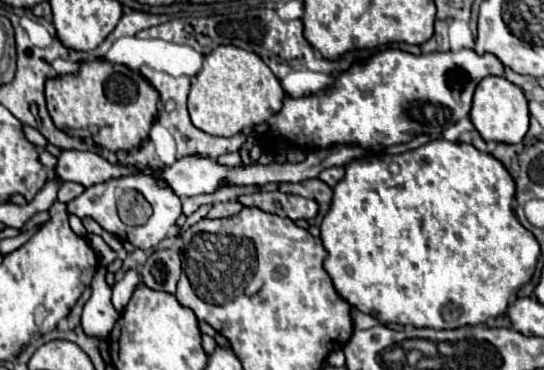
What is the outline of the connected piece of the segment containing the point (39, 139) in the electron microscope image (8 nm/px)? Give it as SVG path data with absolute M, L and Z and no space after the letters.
M23 126L23 134L25 134L25 138L29 140L29 142L33 142L35 146L39 146L39 148L45 148L45 144L47 144L47 140L43 140L43 136L41 136L41 132L39 130L35 130L35 128L31 128L31 126Z

